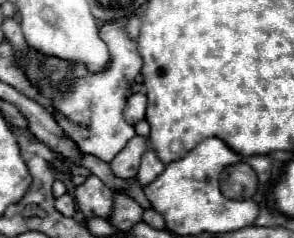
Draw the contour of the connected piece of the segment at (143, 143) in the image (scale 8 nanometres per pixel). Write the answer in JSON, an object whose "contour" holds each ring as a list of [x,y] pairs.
{"contour":[[[135,135],[131,137],[131,141],[123,147],[123,151],[111,161],[111,169],[115,175],[123,177],[123,179],[133,179],[139,165],[141,165],[141,159],[143,159],[143,153],[147,153],[147,139],[141,137],[141,135]]]}

